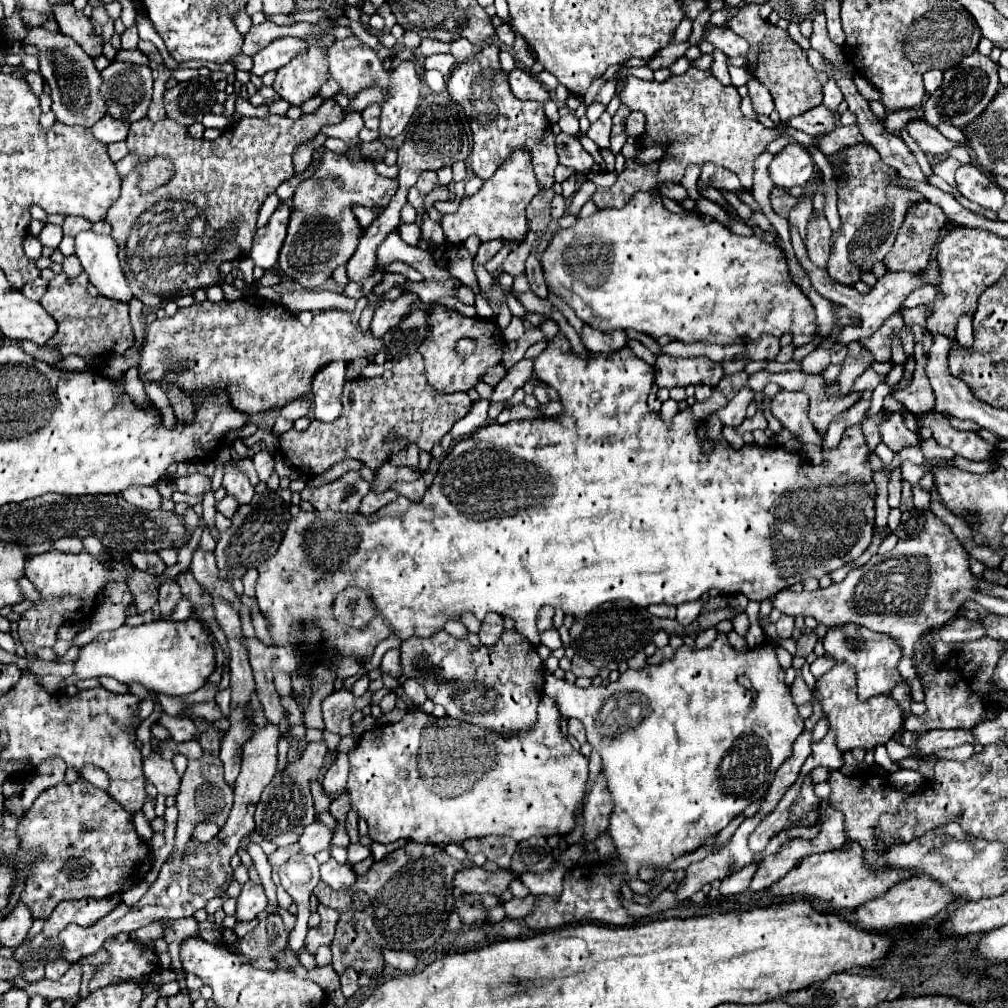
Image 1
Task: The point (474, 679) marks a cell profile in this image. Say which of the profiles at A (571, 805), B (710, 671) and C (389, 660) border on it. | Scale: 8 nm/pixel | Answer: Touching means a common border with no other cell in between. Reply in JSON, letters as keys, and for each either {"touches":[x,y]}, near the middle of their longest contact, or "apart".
{"A":{"touches":[493,730]},"B":{"touches":[543,684]},"C":{"touches":[400,662]}}

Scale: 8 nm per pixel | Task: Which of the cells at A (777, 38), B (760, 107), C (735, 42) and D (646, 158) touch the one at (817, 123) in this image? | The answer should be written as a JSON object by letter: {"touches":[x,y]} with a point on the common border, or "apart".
{"A":{"touches":[803,112]},"B":"apart","C":"apart","D":{"touches":[809,134]}}

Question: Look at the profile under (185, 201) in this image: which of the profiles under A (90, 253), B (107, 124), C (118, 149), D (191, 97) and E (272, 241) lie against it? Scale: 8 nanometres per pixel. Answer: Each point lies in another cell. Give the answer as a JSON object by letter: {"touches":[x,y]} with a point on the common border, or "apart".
{"A":{"touches":[120,264]},"B":{"touches":[127,132]},"C":{"touches":[126,146]},"D":{"touches":[177,121]},"E":{"touches":[251,242]}}

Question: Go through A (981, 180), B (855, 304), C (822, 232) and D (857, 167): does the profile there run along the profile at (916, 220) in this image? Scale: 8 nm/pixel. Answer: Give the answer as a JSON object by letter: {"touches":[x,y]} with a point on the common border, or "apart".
{"A":"apart","B":{"touches":[906,272]},"C":"apart","D":{"touches":[900,225]}}

